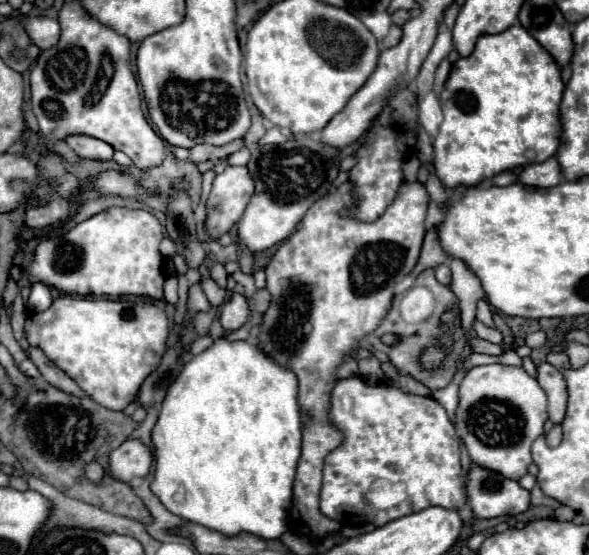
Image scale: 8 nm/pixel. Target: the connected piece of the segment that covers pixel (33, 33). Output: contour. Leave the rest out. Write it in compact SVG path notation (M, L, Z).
M20 16L28 36L32 38L32 42L40 48L40 50L46 50L50 46L54 46L60 38L60 24L54 20L54 18L48 18L48 16L40 16L40 18L26 18L26 16Z

